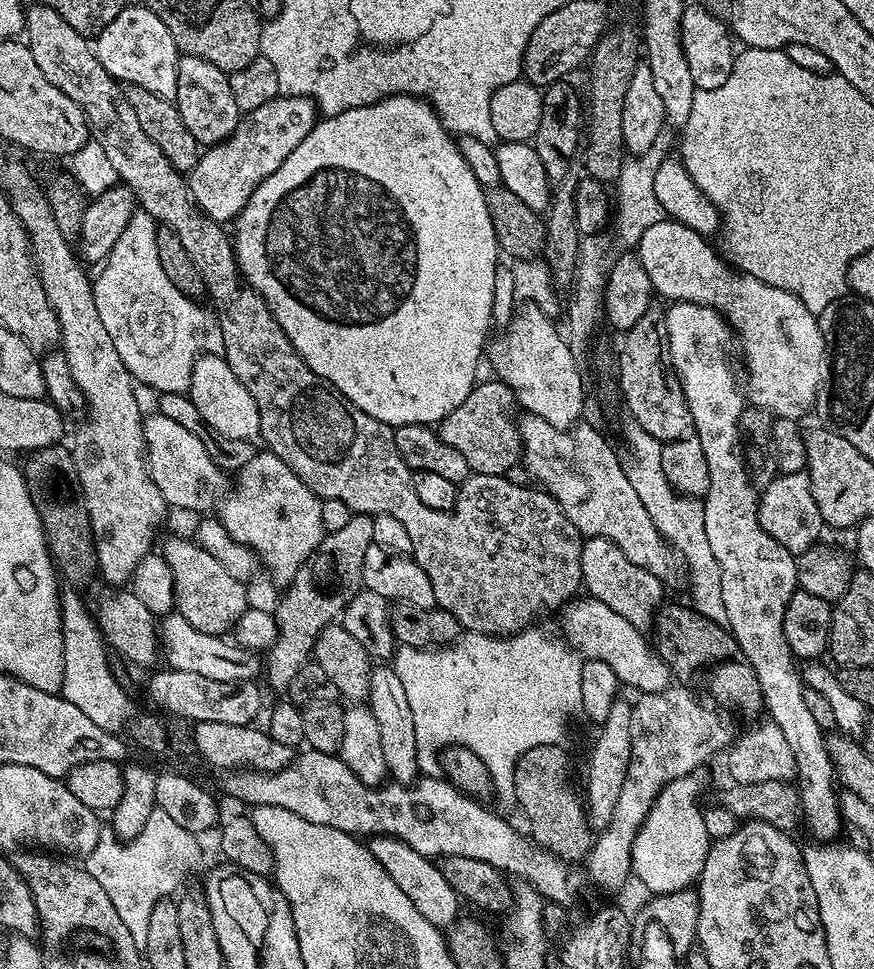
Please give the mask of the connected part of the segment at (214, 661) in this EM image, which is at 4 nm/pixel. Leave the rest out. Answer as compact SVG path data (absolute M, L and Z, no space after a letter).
M178 614L165 615L158 624L158 635L162 645L162 656L163 659L168 659L166 662L168 668L177 668L178 670L186 670L190 674L202 674L202 678L214 678L214 682L238 682L239 680L256 680L259 677L259 672L262 672L262 660L257 653L253 652L250 648L243 648L241 644L235 642L229 642L224 636L211 636L210 634L202 634L202 630L194 630L194 626L190 626L190 622L186 622L186 618L182 618Z

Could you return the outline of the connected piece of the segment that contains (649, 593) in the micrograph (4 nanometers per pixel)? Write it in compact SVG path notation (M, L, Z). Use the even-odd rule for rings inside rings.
M593 536L581 543L582 550L582 584L589 597L606 602L610 610L622 614L626 622L636 628L648 630L652 627L652 618L657 608L665 599L666 589L663 582L650 570L636 566L622 554L622 550L614 542L601 536Z

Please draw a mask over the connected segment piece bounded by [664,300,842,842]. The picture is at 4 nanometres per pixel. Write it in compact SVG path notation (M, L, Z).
M685 300L679 302L672 302L667 305L664 312L664 321L666 322L666 334L668 335L668 359L670 361L670 367L676 374L677 380L680 381L680 388L684 392L684 401L686 406L690 410L692 415L692 426L694 434L698 438L698 442L702 442L702 454L706 454L706 470L710 470L710 486L708 492L702 498L704 506L704 521L706 522L706 538L710 542L710 551L713 552L714 558L718 560L718 570L722 574L722 602L726 605L726 627L731 632L732 637L736 640L736 646L739 655L743 657L746 663L749 664L755 670L758 682L762 686L762 694L764 695L764 706L769 716L771 723L776 724L782 730L782 734L786 738L786 742L790 742L790 750L794 754L796 759L796 770L794 773L795 779L798 781L798 791L800 793L800 814L802 817L802 824L808 827L808 832L813 841L816 842L832 842L837 839L836 836L842 829L842 817L840 815L840 798L838 795L838 788L835 784L832 785L832 778L834 782L834 769L832 765L832 756L827 752L827 744L825 741L825 729L818 726L818 722L814 722L814 717L810 714L810 709L806 707L804 701L805 685L802 683L801 673L796 672L796 664L798 665L797 657L792 655L790 646L786 642L786 634L784 633L784 611L786 606L790 602L790 598L798 590L797 583L797 557L790 550L786 550L786 546L782 546L778 542L774 542L774 538L770 538L770 534L766 534L766 530L762 530L762 526L758 522L758 514L756 513L756 506L758 503L758 489L752 484L751 478L748 477L748 466L744 462L745 449L740 448L742 443L742 437L740 434L740 415L742 410L746 406L746 396L742 391L742 384L736 381L736 372L732 369L732 360L728 357L728 336L730 340L730 329L727 320L720 315L714 308L707 308L701 304L691 304Z

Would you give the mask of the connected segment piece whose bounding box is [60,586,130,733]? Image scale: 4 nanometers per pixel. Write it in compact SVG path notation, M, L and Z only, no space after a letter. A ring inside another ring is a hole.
M72 586L61 587L60 617L62 618L62 686L60 692L65 700L74 702L86 718L92 719L102 730L119 733L130 719L128 696L122 685L116 681L112 668L108 665L109 649L96 617L84 605L77 589Z

